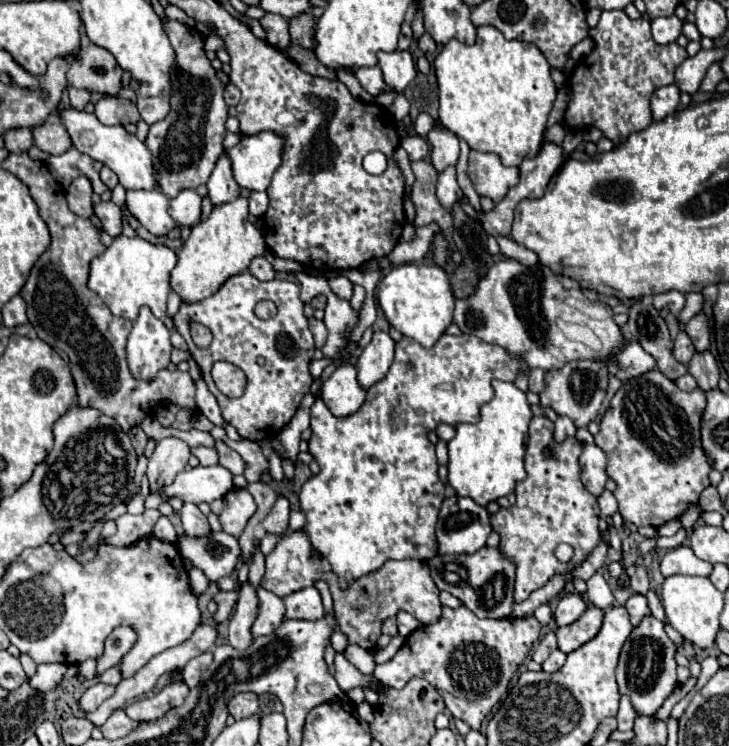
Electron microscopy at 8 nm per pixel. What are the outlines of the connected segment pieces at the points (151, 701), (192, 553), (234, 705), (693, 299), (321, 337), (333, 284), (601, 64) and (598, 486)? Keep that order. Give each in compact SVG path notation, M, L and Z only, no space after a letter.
M176 682L166 686L164 690L156 692L152 698L142 698L134 704L130 704L126 708L126 714L132 720L158 720L160 716L164 716L168 710L182 706L186 696L188 696L190 688L184 682Z
M212 532L206 538L182 538L180 554L214 582L232 574L240 558L240 544L226 532Z
M240 692L228 702L228 712L234 716L234 720L250 718L258 712L258 696L252 692Z
M692 292L692 294L686 294L686 306L684 306L684 310L678 314L678 322L680 324L686 324L692 316L696 316L700 310L702 310L702 294L696 294L696 292Z
M308 318L310 322L310 330L314 334L314 340L316 340L316 348L322 348L324 342L326 342L326 336L328 336L328 330L324 326L322 320L316 320L316 318Z
M338 276L338 278L330 280L330 288L332 288L332 292L334 292L338 298L350 300L350 296L352 296L352 282L350 282L346 276Z
M624 10L602 12L600 22L590 28L594 50L582 58L568 76L570 102L564 114L564 124L572 130L594 126L614 144L626 142L634 132L646 130L652 124L650 98L660 86L674 84L674 70L688 58L686 50L676 42L656 46L650 34L650 20L630 20Z
M584 444L580 454L582 482L590 494L600 496L606 486L606 454L596 444Z

